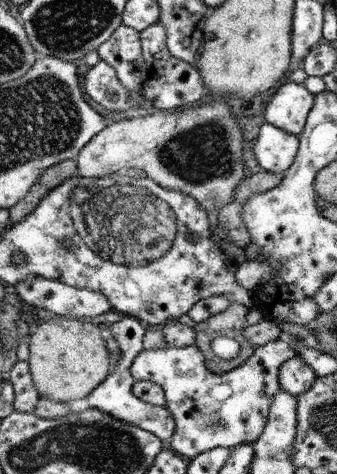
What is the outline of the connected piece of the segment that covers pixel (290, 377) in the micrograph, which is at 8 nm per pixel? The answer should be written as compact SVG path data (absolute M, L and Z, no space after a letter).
M301 352L292 360L287 360L279 371L279 383L282 389L294 398L302 396L313 388L315 380L318 378L316 373L306 362L304 362L305 353Z

